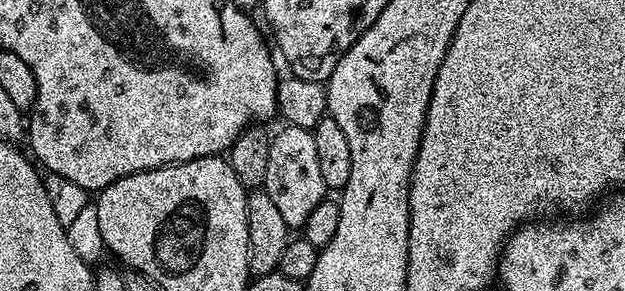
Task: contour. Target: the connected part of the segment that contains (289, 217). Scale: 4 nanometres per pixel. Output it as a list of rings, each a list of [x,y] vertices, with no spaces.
[[[285,124],[285,129],[273,132],[270,137],[270,163],[266,167],[266,179],[262,192],[270,195],[289,230],[303,230],[306,219],[314,212],[318,203],[326,200],[329,192],[322,183],[322,170],[318,164],[318,154],[311,129]]]

